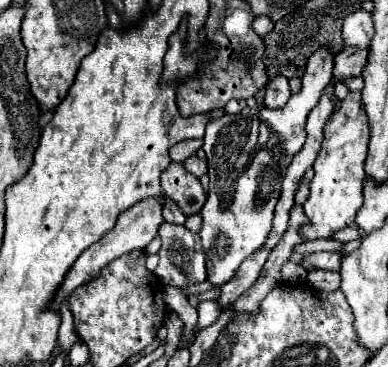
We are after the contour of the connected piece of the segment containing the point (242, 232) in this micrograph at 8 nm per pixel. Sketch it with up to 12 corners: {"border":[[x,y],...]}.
{"border":[[334,55],[282,109],[206,127],[202,249],[222,287],[258,251]]}

